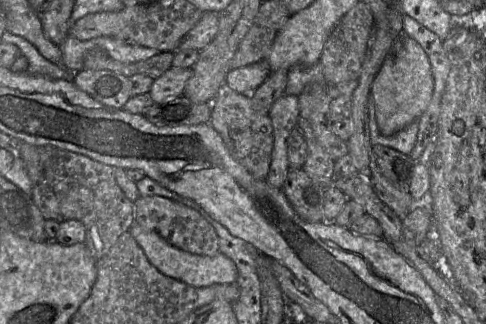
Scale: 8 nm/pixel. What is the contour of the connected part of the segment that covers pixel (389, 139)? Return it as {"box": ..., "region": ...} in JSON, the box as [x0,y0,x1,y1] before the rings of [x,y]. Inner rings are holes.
{"box":[367,94,418,155],"region":[[[370,94],[367,102],[370,139],[372,145],[382,145],[409,155],[415,145],[418,131],[418,121],[412,122],[391,136],[383,136],[376,121],[375,102]]]}

